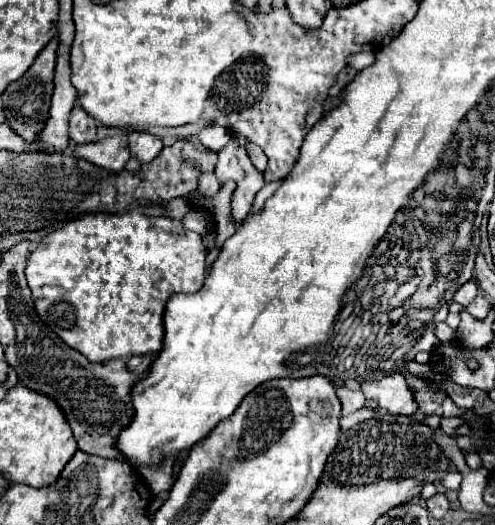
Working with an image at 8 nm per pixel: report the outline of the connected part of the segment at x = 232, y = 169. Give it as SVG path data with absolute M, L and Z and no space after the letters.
M234 135L228 145L218 151L216 165L218 181L236 181L236 191L232 197L232 217L236 223L244 221L248 215L248 205L254 201L256 193L264 187L264 173L258 171L246 155L246 139Z

